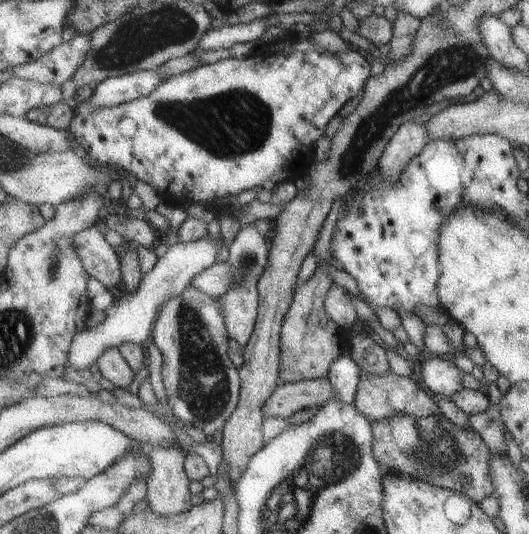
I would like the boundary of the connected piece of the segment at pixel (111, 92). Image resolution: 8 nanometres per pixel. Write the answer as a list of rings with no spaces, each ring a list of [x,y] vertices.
[[[161,65],[146,71],[111,77],[95,86],[94,94],[87,103],[103,109],[147,97],[163,83],[160,67]]]

